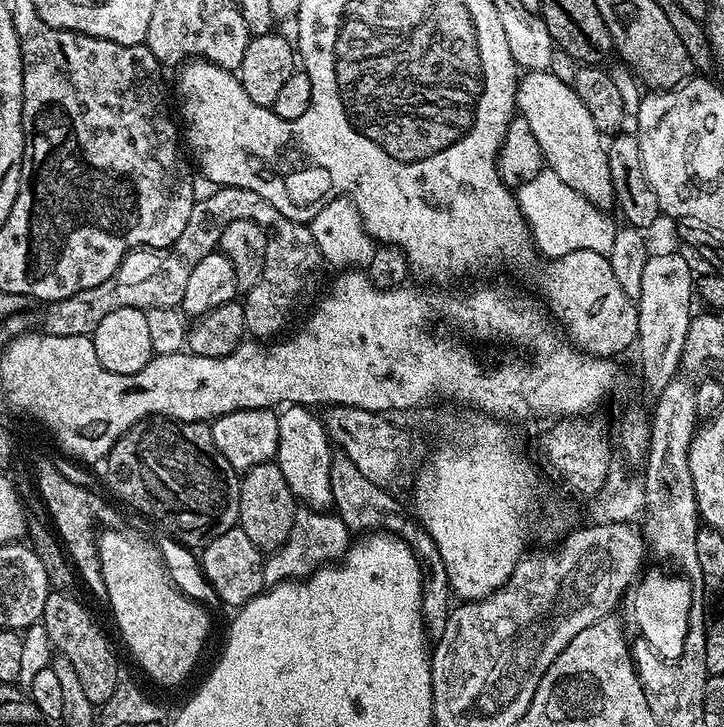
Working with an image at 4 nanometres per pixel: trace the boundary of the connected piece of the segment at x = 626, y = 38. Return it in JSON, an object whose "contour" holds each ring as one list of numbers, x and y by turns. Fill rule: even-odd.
{"contour":[[652,4,652,14,638,12,636,16,624,16,624,28,618,38,612,40,622,40,618,47,614,49,616,56,621,56,623,63,634,73,637,81,643,82,652,90,667,90,669,88,679,88,693,75,694,65,690,54,686,54,686,46,682,46,682,38,678,38,678,33,674,31,674,26,670,26,670,18,662,10,662,6]]}

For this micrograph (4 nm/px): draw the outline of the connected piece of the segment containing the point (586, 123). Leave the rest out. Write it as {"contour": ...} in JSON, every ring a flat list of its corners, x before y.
{"contour":[[550,71,530,72,519,77,516,85,516,106,526,118,542,154,547,171,558,174,570,190,578,190,591,204,605,210,613,207,616,195,610,178,610,162,605,137,594,126,590,110,582,106,582,98,571,84,562,82]]}

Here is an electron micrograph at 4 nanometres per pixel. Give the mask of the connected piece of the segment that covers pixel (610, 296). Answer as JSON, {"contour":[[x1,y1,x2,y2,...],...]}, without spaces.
{"contour":[[574,250,574,254,549,259,537,270,536,284,547,311,577,348,592,356,612,358,615,352,624,352,635,345,638,334,636,301,618,286,618,278,614,278,607,256,594,254,594,250]]}

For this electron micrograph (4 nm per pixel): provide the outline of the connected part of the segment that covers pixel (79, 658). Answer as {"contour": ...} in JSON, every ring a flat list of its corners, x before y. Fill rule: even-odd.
{"contour":[[52,590,46,598,46,610,42,623,53,649,59,655,65,656,74,666,86,698,90,698,94,706,104,705,118,686,116,656,112,653,111,642,104,637,103,630,96,625,95,618,74,597]]}

